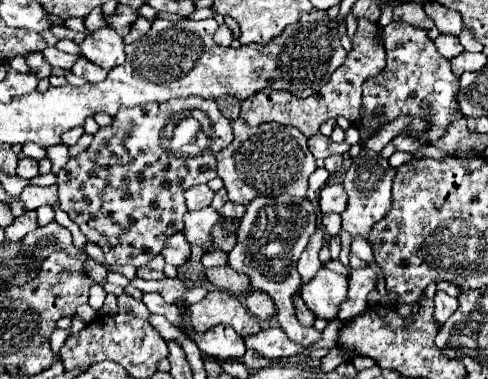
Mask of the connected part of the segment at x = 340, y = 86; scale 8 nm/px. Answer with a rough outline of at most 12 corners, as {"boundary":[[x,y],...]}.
{"boundary":[[358,22],[352,52],[320,92],[258,92],[244,120],[308,138],[328,118],[360,122],[362,82],[386,62],[376,24]]}

